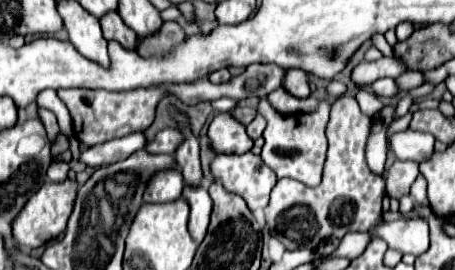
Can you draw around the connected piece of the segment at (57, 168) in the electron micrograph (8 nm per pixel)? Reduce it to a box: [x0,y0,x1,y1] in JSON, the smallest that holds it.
[47,161,69,181]

